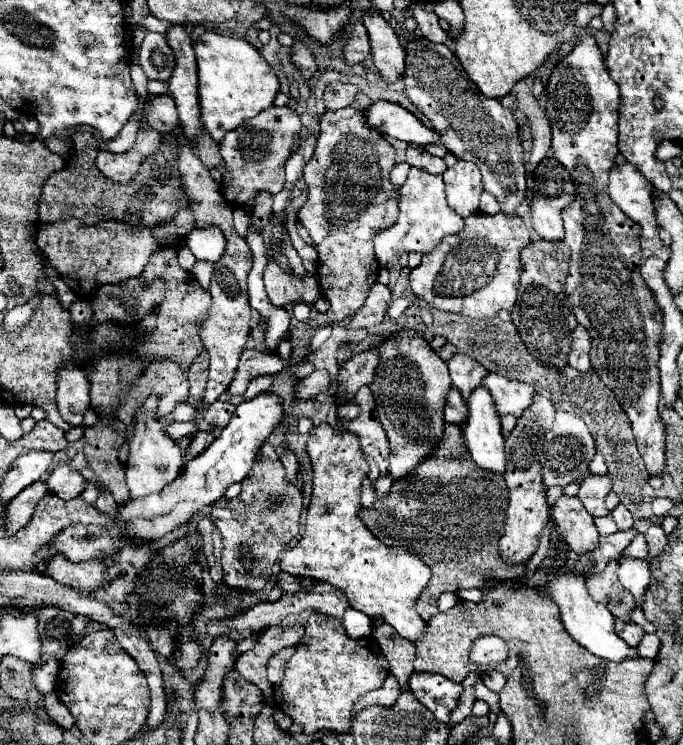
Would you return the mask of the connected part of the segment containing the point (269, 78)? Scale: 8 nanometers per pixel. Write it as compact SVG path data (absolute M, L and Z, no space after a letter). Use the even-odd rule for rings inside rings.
M206 31L194 41L194 53L198 63L198 97L202 111L200 119L214 141L220 143L228 131L272 107L272 101L280 91L278 77L248 41Z

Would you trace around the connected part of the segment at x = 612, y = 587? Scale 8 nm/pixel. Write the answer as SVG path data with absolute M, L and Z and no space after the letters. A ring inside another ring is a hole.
M610 561L606 569L594 573L586 585L592 599L604 603L614 617L628 621L630 611L634 609L634 597L620 585L616 571L618 571L618 561Z

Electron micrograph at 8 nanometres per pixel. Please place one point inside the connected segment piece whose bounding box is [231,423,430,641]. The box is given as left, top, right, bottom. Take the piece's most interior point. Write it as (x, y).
(333, 545)

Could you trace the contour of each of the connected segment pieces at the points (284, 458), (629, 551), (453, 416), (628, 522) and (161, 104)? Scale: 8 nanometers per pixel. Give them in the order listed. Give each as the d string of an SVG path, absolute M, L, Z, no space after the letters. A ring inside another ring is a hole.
M282 449L280 461L282 461L284 469L286 469L288 479L294 483L294 481L296 481L296 467L298 467L298 465L296 465L296 455L294 455L294 451L292 451L292 449Z
M636 535L636 537L632 539L632 543L626 547L624 553L634 559L646 559L646 557L648 557L648 545L646 545L644 535Z
M456 387L450 389L448 397L446 397L446 405L444 405L444 421L446 423L454 423L454 425L462 425L468 417L468 407L462 401L462 395Z
M618 505L614 511L612 511L612 517L614 517L614 521L616 521L616 525L618 525L618 529L632 529L632 515L630 515L630 511L624 507L624 505Z
M168 93L150 95L146 103L148 103L148 113L144 115L144 121L152 129L156 129L160 133L170 133L176 129L176 125L180 125L176 103L172 101L172 97Z

